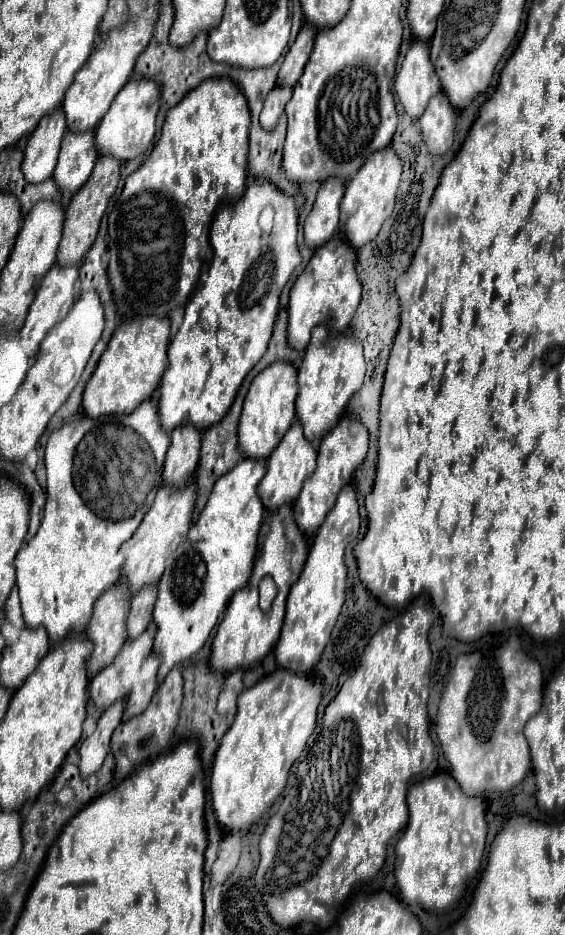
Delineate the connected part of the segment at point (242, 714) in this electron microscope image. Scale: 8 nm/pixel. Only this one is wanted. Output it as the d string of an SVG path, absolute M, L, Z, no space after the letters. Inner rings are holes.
M283 669L241 693L239 713L217 749L211 775L213 811L225 831L249 831L283 793L289 769L315 729L321 693L319 681Z

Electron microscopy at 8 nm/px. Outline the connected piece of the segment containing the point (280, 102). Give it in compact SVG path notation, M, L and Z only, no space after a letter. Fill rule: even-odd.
M275 87L267 99L265 99L265 105L263 105L263 111L261 111L261 127L265 131L271 131L275 129L279 117L283 115L285 111L285 105L289 103L293 95L293 89L291 87Z

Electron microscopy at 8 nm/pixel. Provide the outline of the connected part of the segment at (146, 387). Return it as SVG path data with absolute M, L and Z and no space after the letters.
M154 315L123 320L113 333L99 365L83 393L83 411L87 417L131 413L139 403L151 397L167 367L169 319Z

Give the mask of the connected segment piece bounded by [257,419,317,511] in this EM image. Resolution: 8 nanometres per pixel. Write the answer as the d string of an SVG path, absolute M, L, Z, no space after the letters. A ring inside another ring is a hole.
M295 419L291 429L285 433L281 443L277 445L277 449L267 459L267 473L257 487L259 497L263 499L263 505L269 511L275 511L285 503L293 503L299 497L299 491L303 489L305 479L313 475L315 463L317 463L317 447L303 435L303 427L299 419Z

